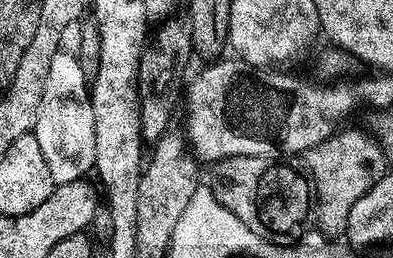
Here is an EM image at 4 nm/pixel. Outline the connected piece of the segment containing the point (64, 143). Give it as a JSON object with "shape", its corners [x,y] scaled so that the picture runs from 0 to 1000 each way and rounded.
{"shape":[[[145,202],[130,229],[120,306],[109,322],[109,368],[89,446],[81,516],[99,539],[99,585],[120,616],[120,663],[130,663],[137,721],[204,702],[239,667],[242,616],[242,446],[226,388],[232,345],[193,221]]]}

